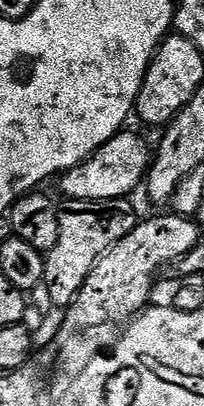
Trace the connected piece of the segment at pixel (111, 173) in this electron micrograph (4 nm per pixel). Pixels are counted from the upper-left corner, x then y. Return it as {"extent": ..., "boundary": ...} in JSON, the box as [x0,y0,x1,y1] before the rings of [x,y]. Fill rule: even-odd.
{"extent":[58,131,153,201],"boundary":[[[121,131],[106,142],[92,157],[87,157],[73,169],[60,174],[58,184],[69,201],[101,201],[102,199],[128,199],[136,188],[145,184],[148,166],[152,164],[153,150],[136,133]]]}

